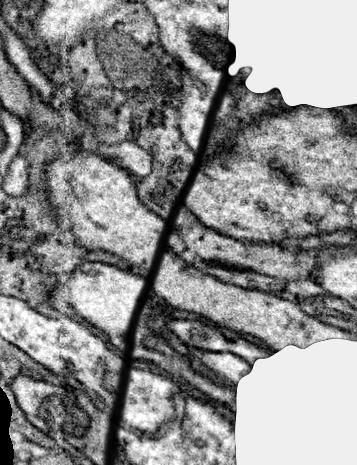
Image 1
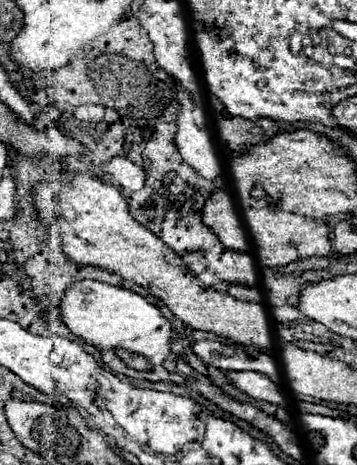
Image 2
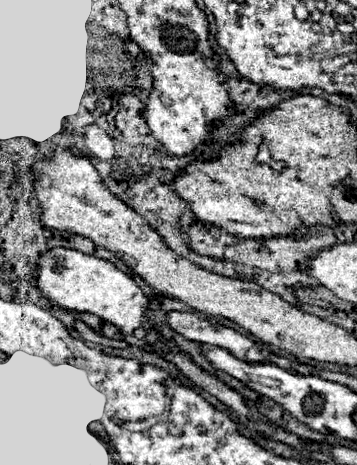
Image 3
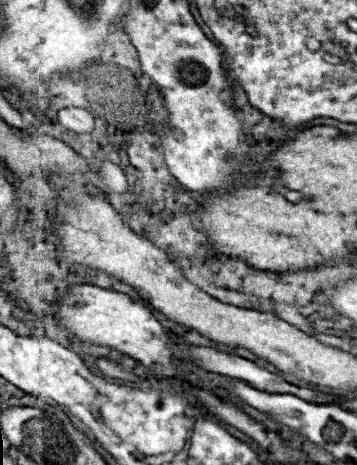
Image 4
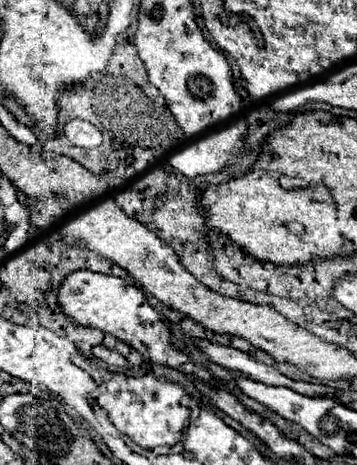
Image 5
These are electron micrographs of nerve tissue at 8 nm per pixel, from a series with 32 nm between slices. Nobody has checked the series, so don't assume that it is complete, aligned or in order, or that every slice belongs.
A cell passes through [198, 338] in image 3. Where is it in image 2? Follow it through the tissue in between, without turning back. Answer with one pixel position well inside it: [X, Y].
[218, 354]

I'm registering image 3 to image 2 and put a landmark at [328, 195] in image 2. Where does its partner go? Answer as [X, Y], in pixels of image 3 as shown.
[326, 162]

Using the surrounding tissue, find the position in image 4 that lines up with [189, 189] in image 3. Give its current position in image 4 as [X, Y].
[204, 222]

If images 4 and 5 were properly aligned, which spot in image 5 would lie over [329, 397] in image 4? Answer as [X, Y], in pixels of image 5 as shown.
[326, 391]

